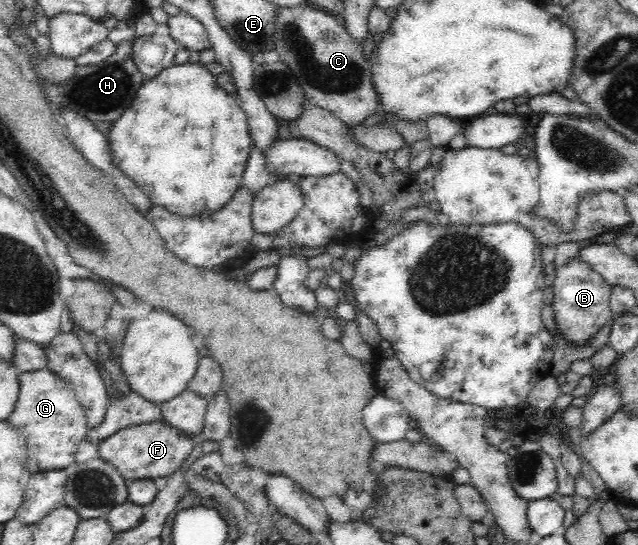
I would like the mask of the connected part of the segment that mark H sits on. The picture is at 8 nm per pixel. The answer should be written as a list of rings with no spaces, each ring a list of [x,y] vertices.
[[[128,39],[115,44],[115,51],[98,64],[77,67],[76,76],[62,84],[64,91],[62,107],[70,108],[80,115],[84,115],[93,123],[114,122],[131,106],[136,98],[138,89],[144,84],[146,78],[136,68],[132,59],[132,46],[134,40]]]

